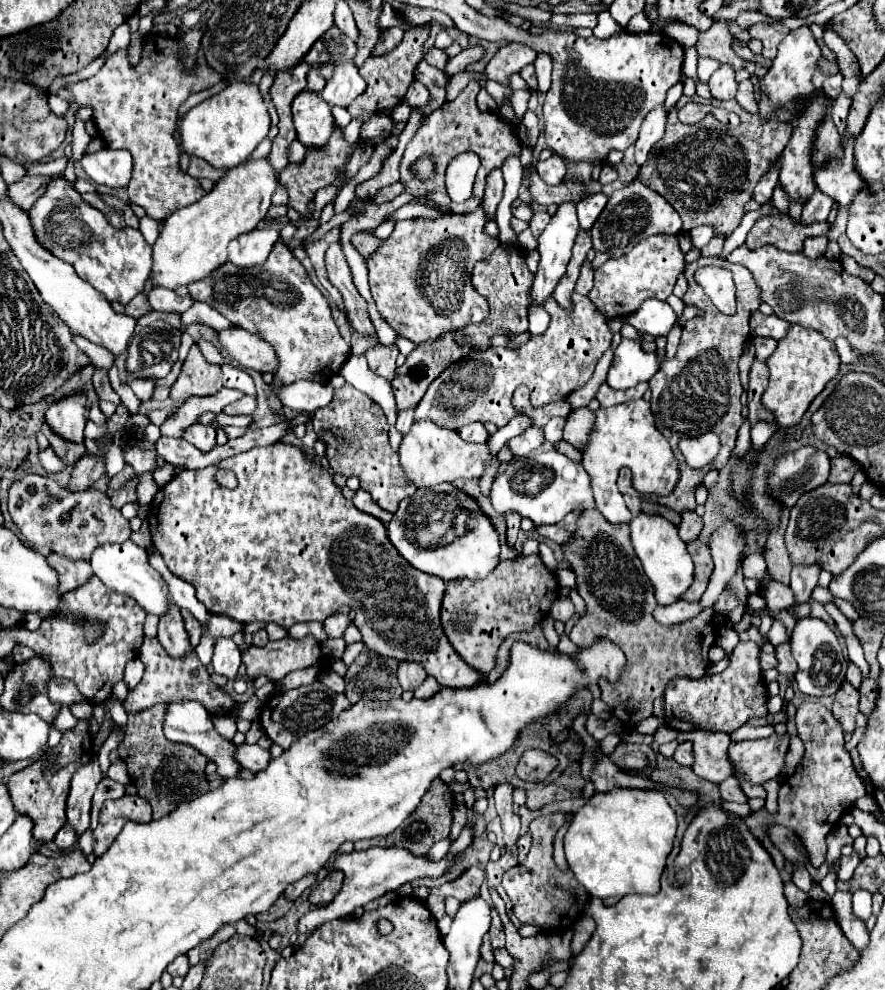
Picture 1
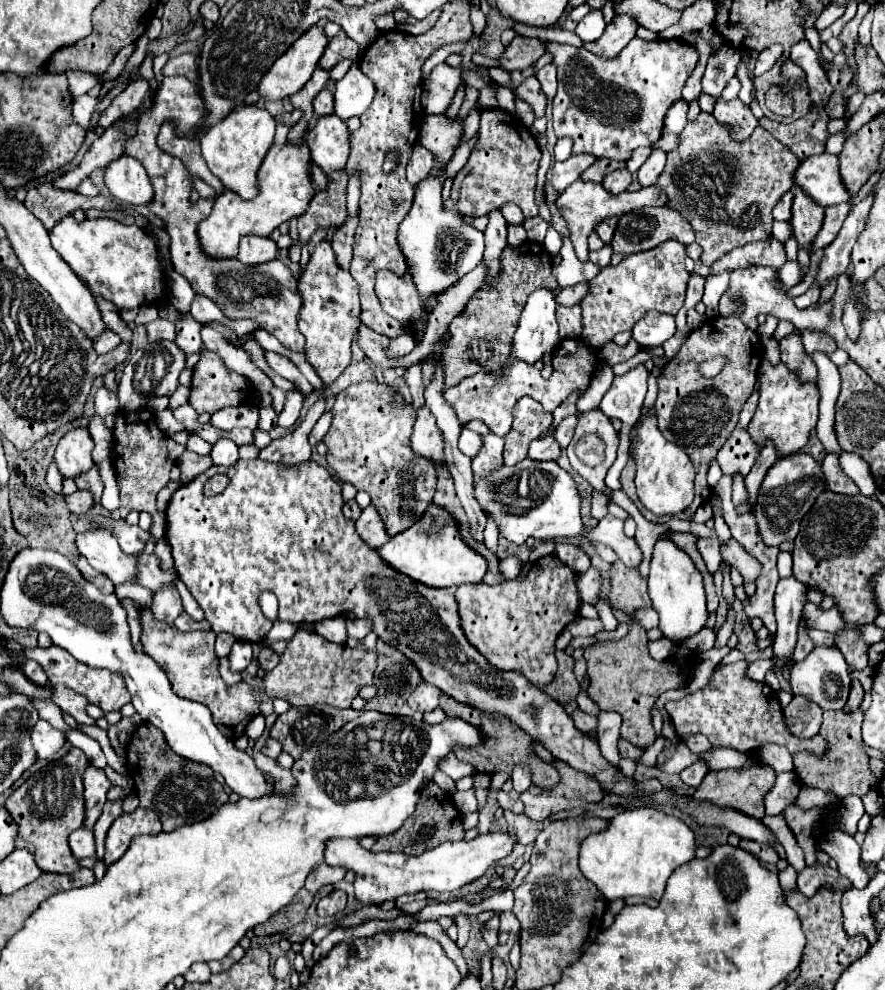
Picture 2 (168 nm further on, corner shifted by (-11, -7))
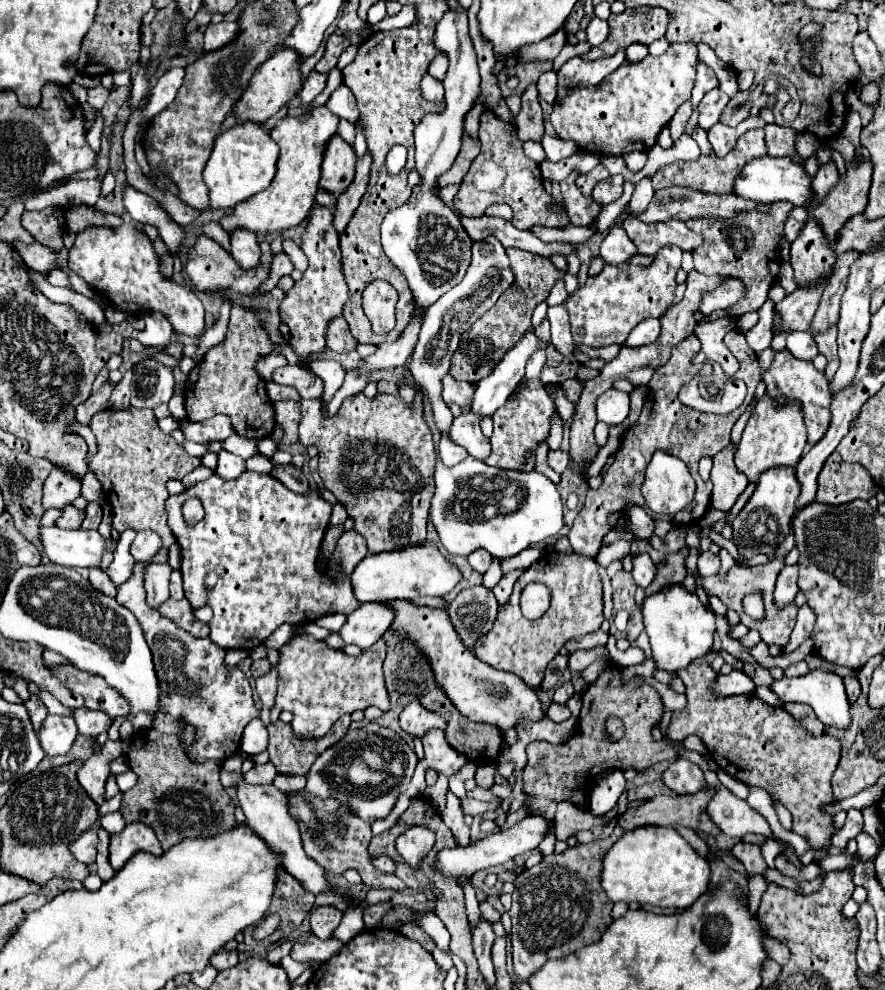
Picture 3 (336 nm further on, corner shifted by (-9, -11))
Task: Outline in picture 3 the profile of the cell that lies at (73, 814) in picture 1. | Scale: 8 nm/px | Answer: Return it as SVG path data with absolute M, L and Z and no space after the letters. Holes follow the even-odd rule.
M108 740L98 754L92 754L78 770L78 782L96 802L104 802L104 782L110 776L110 762L122 754L122 742Z

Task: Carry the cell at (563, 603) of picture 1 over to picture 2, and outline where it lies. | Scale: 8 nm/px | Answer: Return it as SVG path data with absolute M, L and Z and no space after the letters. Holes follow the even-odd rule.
M578 616L572 620L572 624L568 624L568 630L572 636L594 636L598 630L602 630L602 622Z

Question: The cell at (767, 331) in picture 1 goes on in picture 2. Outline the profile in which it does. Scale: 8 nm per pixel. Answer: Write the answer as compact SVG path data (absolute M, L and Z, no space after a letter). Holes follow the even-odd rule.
M790 332L786 338L780 340L780 358L788 368L796 370L804 380L816 380L818 376L816 364L812 362L812 358L806 356L798 332Z

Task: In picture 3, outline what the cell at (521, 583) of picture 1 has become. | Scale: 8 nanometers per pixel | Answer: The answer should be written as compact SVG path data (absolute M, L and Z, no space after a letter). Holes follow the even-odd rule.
M550 552L536 564L532 564L514 584L514 592L510 602L504 610L498 612L494 628L480 636L474 652L478 660L486 662L488 666L512 672L520 676L530 688L538 688L548 662L558 654L558 650L566 644L566 640L586 636L600 628L602 616L602 582L598 574L598 564L594 558L586 558L580 554L564 554L564 552ZM530 582L542 582L552 592L552 604L546 614L538 620L526 620L520 612L520 592Z

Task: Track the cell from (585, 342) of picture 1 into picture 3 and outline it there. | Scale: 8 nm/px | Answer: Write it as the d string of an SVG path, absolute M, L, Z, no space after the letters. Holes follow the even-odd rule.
M450 374L442 378L442 400L446 404L458 404L458 406L470 406L474 396L474 386L454 380Z

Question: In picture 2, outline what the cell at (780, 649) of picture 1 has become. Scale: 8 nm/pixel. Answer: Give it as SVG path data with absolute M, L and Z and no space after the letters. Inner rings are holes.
M784 578L778 582L774 596L774 612L778 620L778 632L774 640L774 656L788 664L796 646L796 630L802 608L806 604L806 586L796 578Z

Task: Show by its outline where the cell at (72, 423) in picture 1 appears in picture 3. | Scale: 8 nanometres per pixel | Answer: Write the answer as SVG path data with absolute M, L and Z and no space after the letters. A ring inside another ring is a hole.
M54 468L44 482L42 506L44 506L44 510L50 510L50 508L62 510L62 508L70 506L78 496L80 496L78 478L70 476L68 472L62 472L60 468Z

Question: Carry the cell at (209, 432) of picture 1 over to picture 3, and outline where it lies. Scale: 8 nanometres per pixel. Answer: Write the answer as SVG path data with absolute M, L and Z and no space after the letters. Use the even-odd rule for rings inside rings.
M220 450L218 452L218 468L216 468L216 474L224 480L236 480L242 472L246 470L246 462L236 456L236 454L230 454L226 450Z

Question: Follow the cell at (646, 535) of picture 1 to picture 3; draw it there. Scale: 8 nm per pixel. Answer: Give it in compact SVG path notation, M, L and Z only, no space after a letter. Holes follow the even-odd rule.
M672 586L660 590L658 594L648 596L644 600L642 614L644 614L644 626L652 646L652 658L658 670L678 672L686 668L692 660L712 652L714 632L716 632L714 614L708 612L704 604L700 604L696 594L686 592L682 586Z

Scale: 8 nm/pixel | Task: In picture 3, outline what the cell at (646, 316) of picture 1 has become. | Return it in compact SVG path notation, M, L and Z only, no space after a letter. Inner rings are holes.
M648 318L648 320L642 320L642 322L630 332L626 344L628 344L628 346L646 346L646 344L652 344L658 336L660 336L660 320Z

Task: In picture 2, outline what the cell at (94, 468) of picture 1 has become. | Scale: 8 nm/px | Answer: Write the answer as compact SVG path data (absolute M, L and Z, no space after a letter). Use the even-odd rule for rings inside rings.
M78 490L70 496L66 496L66 502L68 502L68 508L74 512L74 514L82 514L82 512L88 512L90 506L94 504L94 498L92 498L92 492L88 490Z

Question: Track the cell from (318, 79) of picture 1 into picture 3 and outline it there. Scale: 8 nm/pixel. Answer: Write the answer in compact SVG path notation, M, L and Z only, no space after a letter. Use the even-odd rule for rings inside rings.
M318 106L304 116L286 116L278 120L278 124L270 130L272 140L280 148L278 156L278 172L268 186L268 190L260 192L258 196L248 198L246 202L234 208L232 216L222 218L222 228L230 234L236 228L246 228L252 232L276 232L298 226L314 206L314 196L318 192L320 180L320 164L326 150L326 144L336 134L340 118L334 116L326 106Z

